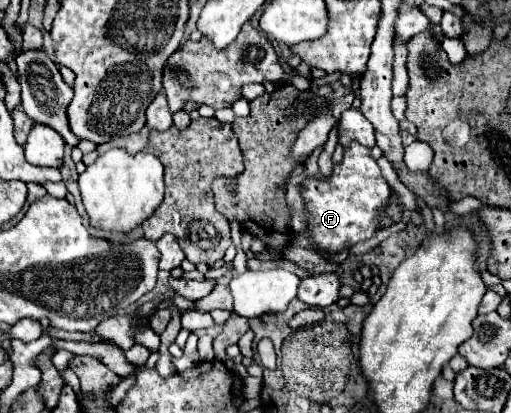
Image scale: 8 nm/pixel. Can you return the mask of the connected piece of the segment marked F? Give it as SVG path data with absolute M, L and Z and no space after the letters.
M354 142L344 150L344 160L340 166L334 166L330 178L304 178L302 196L310 214L308 224L312 238L330 252L342 252L346 242L354 246L356 242L374 236L378 226L376 208L388 202L390 186L376 160L370 158L370 148Z

